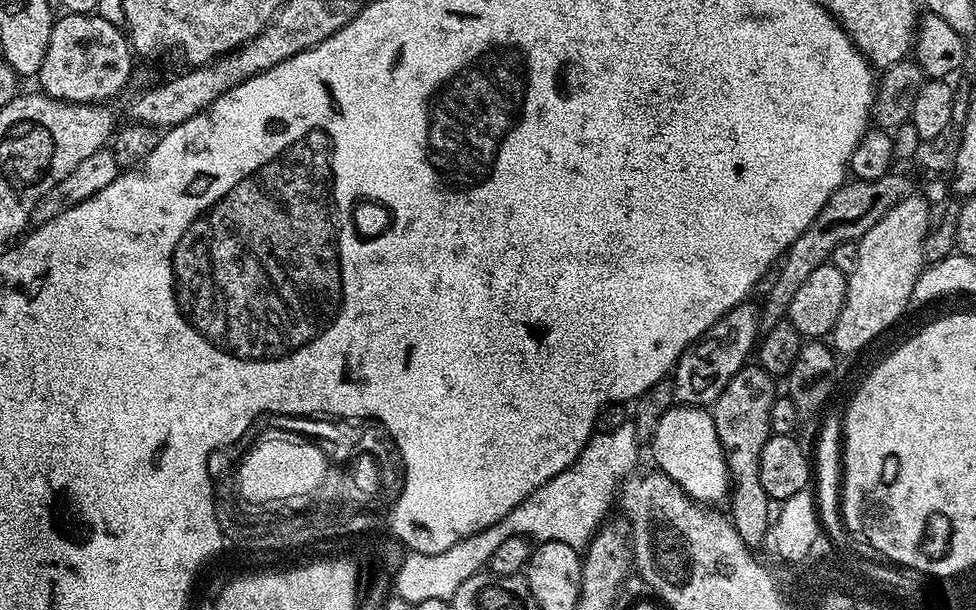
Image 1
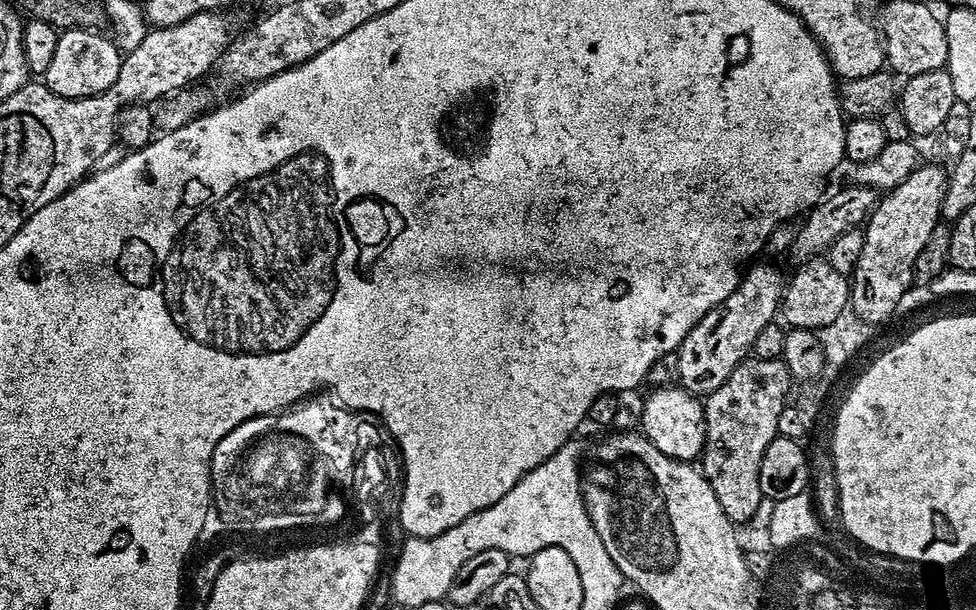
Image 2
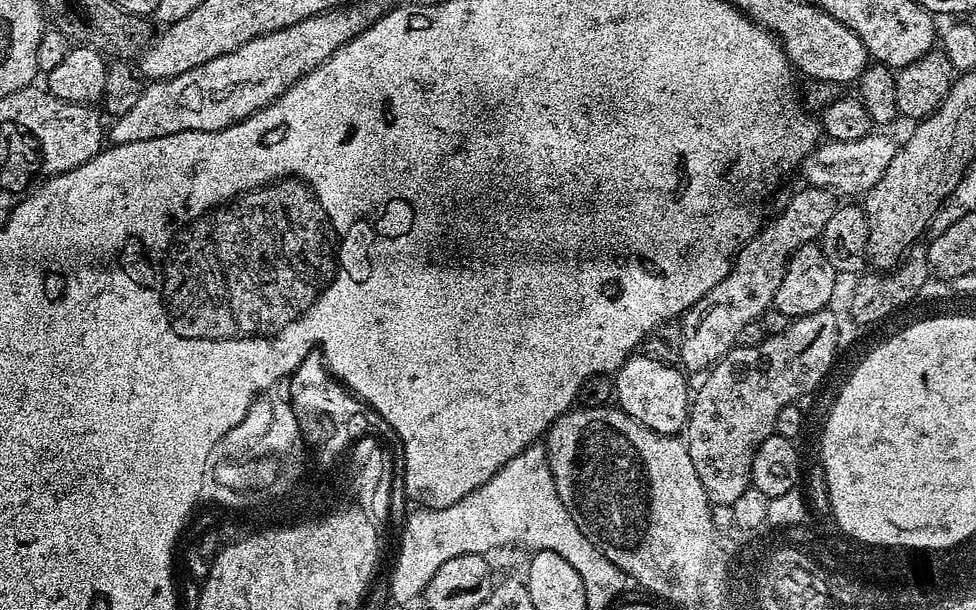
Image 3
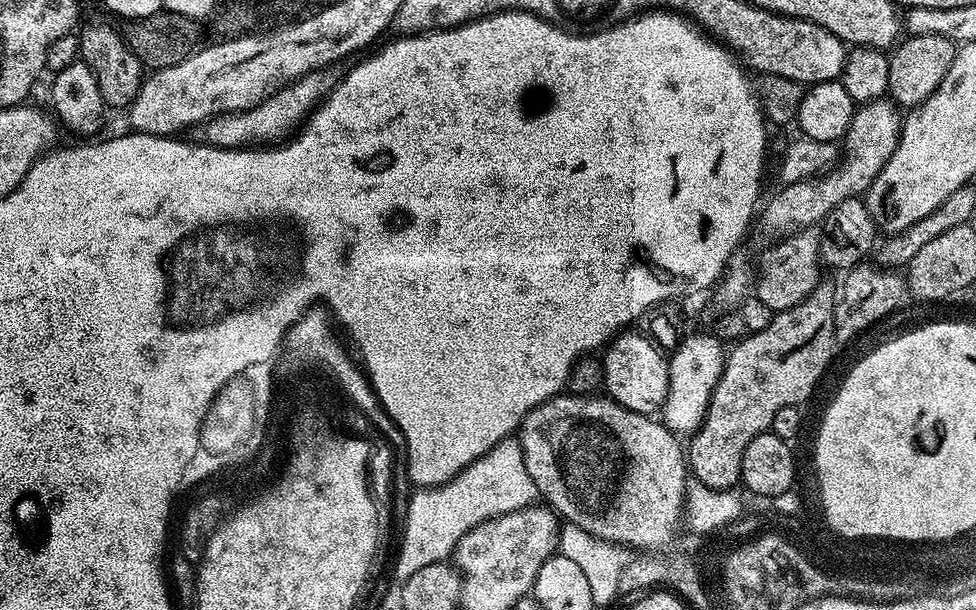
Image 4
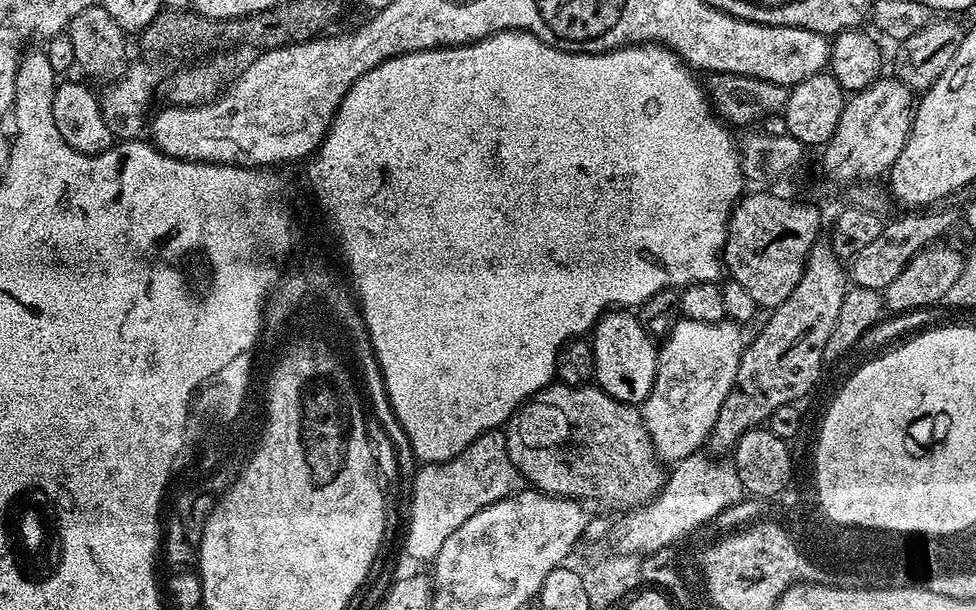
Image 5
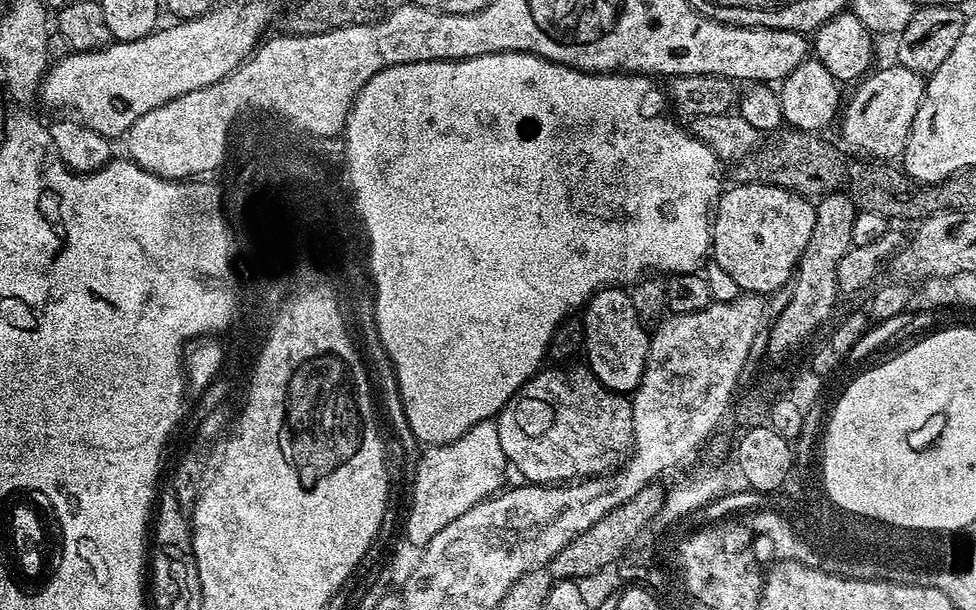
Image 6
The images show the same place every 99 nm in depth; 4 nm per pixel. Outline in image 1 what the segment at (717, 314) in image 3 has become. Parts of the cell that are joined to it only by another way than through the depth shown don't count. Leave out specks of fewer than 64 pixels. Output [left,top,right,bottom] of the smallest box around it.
[674,302,760,406]

